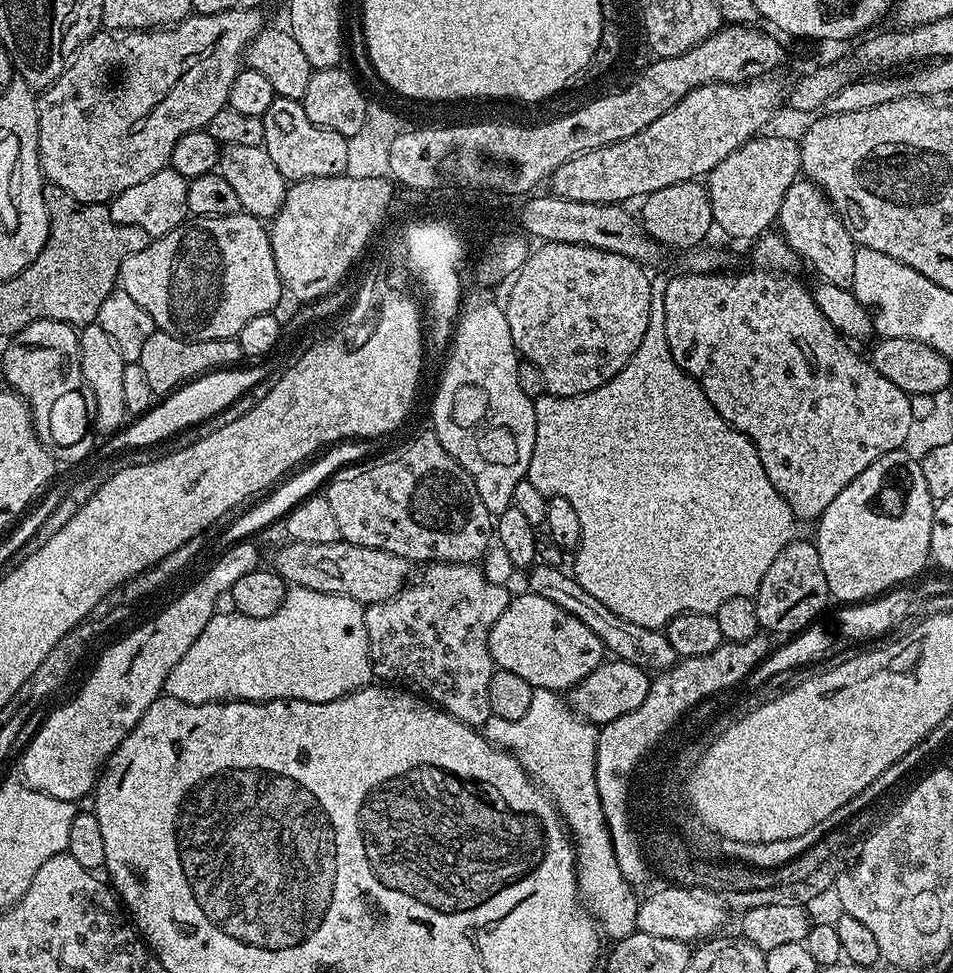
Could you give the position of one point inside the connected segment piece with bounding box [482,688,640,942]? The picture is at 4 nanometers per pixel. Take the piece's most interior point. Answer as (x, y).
(557, 748)

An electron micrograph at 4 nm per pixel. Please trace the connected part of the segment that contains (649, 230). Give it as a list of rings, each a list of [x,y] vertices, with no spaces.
[[[687,180],[686,182],[678,182],[674,186],[662,186],[662,190],[654,190],[650,195],[643,197],[641,204],[644,205],[641,206],[640,212],[638,211],[640,224],[643,225],[649,238],[656,240],[665,249],[680,248],[680,250],[687,250],[696,245],[703,245],[708,240],[708,231],[713,231],[714,221],[710,210],[708,190],[700,180]]]

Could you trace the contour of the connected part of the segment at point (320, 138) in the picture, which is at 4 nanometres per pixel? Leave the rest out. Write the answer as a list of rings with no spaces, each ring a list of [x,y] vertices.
[[[277,96],[274,102],[270,102],[270,110],[266,110],[264,118],[264,146],[269,152],[271,161],[278,166],[278,171],[288,182],[309,180],[310,178],[330,178],[331,176],[343,176],[347,170],[346,154],[349,137],[338,134],[334,130],[326,130],[310,118],[306,118],[306,110],[303,103],[291,100],[285,96]]]

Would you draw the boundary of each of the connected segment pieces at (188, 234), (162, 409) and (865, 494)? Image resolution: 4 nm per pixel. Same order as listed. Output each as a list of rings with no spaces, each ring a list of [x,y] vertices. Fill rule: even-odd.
[[[241,210],[222,218],[185,219],[183,224],[165,236],[155,237],[138,254],[130,254],[120,267],[119,287],[156,323],[157,329],[183,340],[217,340],[239,337],[242,326],[258,314],[273,312],[285,290],[280,282],[278,266],[274,266],[274,250],[269,229],[262,220]]]
[[[244,367],[221,368],[181,385],[166,397],[163,397],[160,404],[159,402],[155,403],[145,413],[139,415],[133,421],[134,424],[129,423],[119,432],[113,433],[102,448],[104,457],[110,458],[134,448],[153,446],[153,444],[198,424],[232,405],[237,398],[242,397],[260,380],[263,380],[266,375],[265,369]]]
[[[908,450],[891,452],[882,458],[878,458],[870,466],[866,466],[866,470],[862,470],[862,474],[858,474],[858,478],[854,478],[854,482],[850,482],[850,486],[846,486],[846,490],[842,490],[842,494],[838,494],[838,498],[834,498],[834,502],[830,502],[830,506],[826,506],[826,510],[820,515],[820,519],[815,521],[816,536],[814,535],[814,543],[818,550],[818,558],[822,562],[822,574],[826,574],[826,582],[828,583],[828,591],[833,597],[836,596],[840,602],[863,602],[879,597],[881,594],[908,582],[911,576],[916,576],[927,565],[930,560],[930,530],[932,529],[932,509],[934,501],[930,490],[926,490],[926,477],[922,474],[922,466],[919,459],[914,455],[911,456]]]

